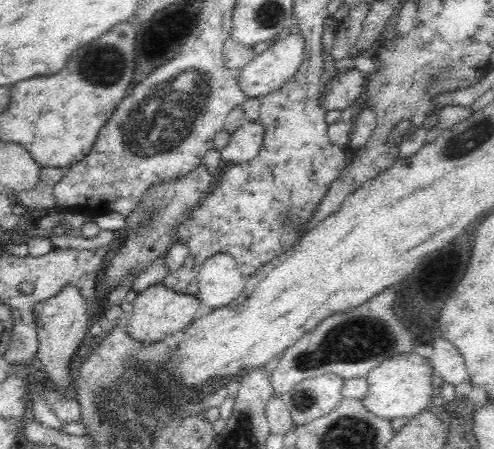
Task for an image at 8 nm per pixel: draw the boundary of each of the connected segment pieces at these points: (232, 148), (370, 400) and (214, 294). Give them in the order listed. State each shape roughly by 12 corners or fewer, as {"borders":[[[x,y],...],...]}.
{"borders":[[[246,122],[231,134],[221,159],[252,160],[262,148],[264,129]],[[415,351],[367,374],[368,411],[416,416],[435,393],[431,360]],[[216,253],[197,274],[195,297],[210,310],[236,300],[245,276]]]}

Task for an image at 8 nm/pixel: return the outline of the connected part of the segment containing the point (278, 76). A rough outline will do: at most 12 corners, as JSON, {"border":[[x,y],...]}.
{"border":[[300,33],[258,54],[235,73],[247,97],[279,90],[304,61]]}

